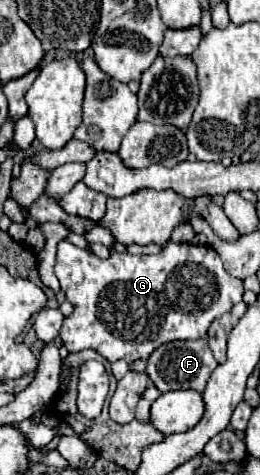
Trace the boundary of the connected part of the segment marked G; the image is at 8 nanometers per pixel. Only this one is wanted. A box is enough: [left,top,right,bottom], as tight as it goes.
[54,240,244,364]

